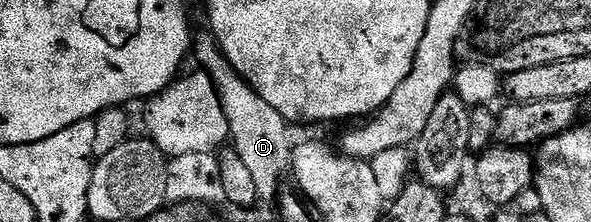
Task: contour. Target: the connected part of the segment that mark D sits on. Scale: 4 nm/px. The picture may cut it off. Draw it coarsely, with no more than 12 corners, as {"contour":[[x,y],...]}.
{"contour":[[210,33],[193,58],[217,88],[260,199],[293,170],[292,127]]}

